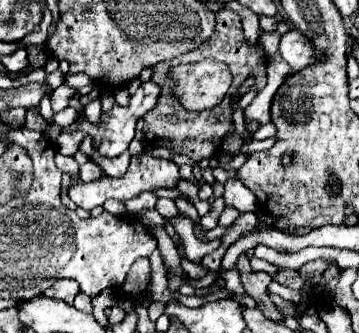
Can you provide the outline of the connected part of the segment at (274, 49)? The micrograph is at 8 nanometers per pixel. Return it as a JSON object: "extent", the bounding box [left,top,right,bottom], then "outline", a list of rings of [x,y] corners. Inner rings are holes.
{"extent":[258,31,281,59],"outline":[[[278,31],[274,32],[261,32],[260,37],[258,39],[258,43],[264,46],[265,54],[267,55],[267,59],[273,59],[275,57],[275,53],[277,53],[277,57],[281,59],[278,53],[278,45],[280,41],[281,34]]]}

